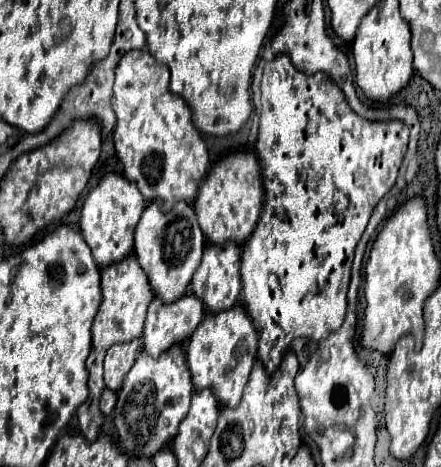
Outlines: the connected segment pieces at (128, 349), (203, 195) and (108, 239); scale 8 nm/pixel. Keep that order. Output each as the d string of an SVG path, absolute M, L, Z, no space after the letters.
M142 338L130 340L128 344L114 344L112 348L108 348L104 362L106 388L110 388L112 392L118 392L122 388L124 376L132 368L140 350L142 350Z
M234 152L224 156L200 184L194 210L198 224L210 244L226 246L228 242L246 244L262 212L264 186L258 160L252 152Z
M106 174L100 184L90 190L82 206L80 230L98 268L108 268L108 264L116 264L116 260L124 260L124 256L132 254L134 230L144 212L144 206L144 198L140 196L136 184L130 184L124 180L124 176L118 174Z

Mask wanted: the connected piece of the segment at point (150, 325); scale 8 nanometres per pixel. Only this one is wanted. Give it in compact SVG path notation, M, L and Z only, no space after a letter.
M194 294L182 296L172 304L164 304L156 296L150 302L144 324L144 352L156 358L168 348L184 344L192 336L202 318L204 304Z

